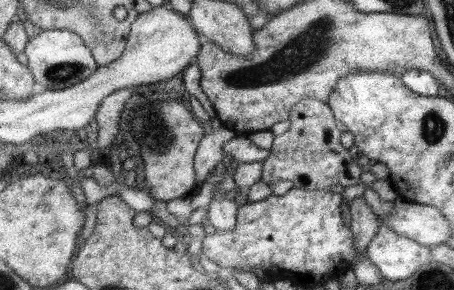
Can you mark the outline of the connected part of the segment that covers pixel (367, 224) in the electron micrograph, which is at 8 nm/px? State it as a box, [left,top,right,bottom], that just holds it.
[348,197,378,254]

